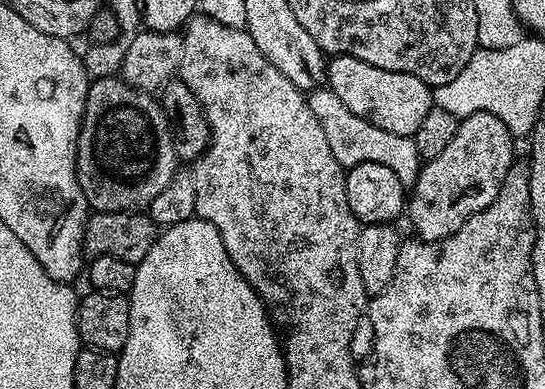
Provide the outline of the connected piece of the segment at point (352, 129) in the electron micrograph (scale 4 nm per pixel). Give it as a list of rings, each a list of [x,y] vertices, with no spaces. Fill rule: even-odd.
[[[318,89],[308,92],[309,108],[315,113],[315,121],[323,128],[327,136],[327,145],[331,145],[331,153],[335,153],[335,161],[346,169],[359,165],[363,161],[379,161],[379,165],[387,165],[393,170],[395,177],[406,187],[412,189],[423,166],[419,149],[412,135],[387,133],[387,129],[379,129],[379,125],[371,125],[371,121],[363,121],[363,117],[355,117],[339,97],[328,89]]]

